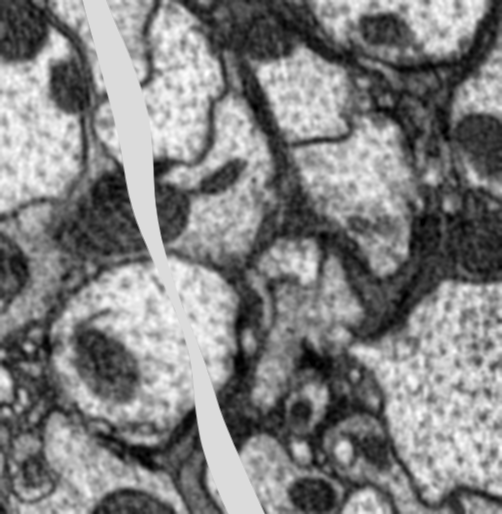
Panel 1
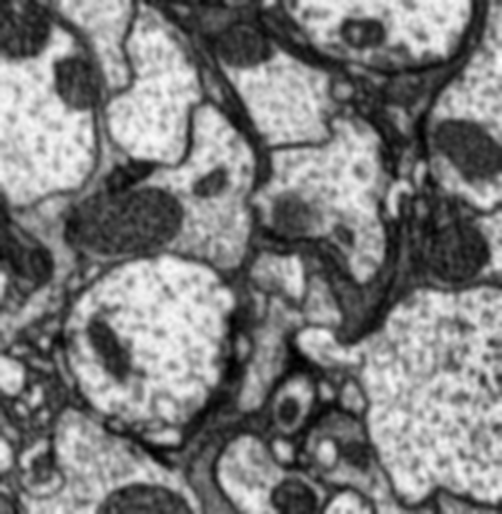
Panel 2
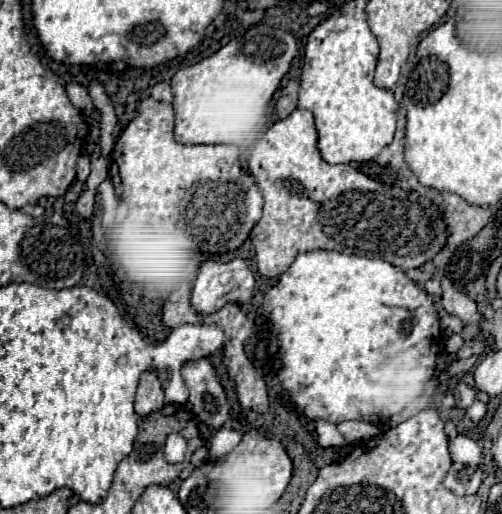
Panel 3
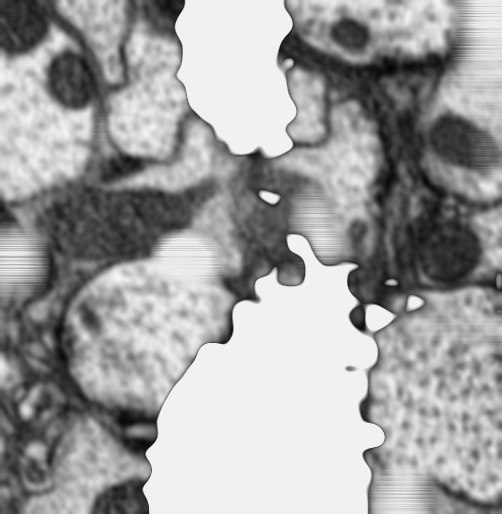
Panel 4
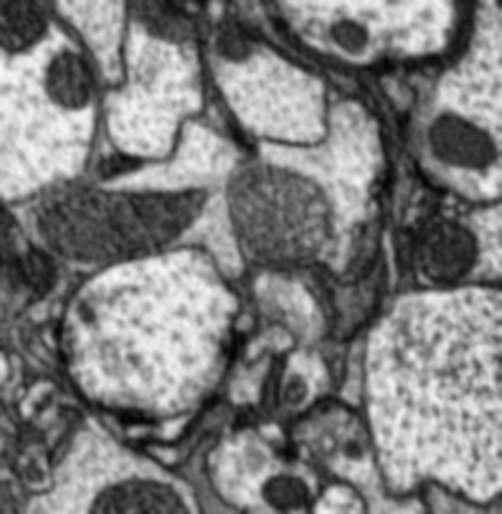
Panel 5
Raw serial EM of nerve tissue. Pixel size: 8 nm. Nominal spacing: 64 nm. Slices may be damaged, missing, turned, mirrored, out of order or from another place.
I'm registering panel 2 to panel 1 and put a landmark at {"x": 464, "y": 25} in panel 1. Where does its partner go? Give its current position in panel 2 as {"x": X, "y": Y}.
{"x": 452, "y": 29}

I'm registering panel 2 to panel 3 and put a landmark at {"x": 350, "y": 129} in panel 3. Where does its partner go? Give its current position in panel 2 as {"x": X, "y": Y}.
{"x": 151, "y": 129}

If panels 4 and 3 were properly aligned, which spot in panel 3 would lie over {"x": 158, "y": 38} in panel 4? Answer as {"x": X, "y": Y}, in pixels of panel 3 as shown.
{"x": 343, "y": 38}

